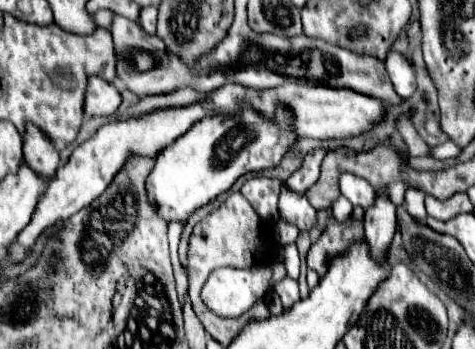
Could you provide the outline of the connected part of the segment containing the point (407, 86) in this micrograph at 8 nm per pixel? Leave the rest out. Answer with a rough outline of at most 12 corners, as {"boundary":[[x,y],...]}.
{"boundary":[[390,51],[386,69],[396,93],[404,99],[416,91],[412,61]]}

